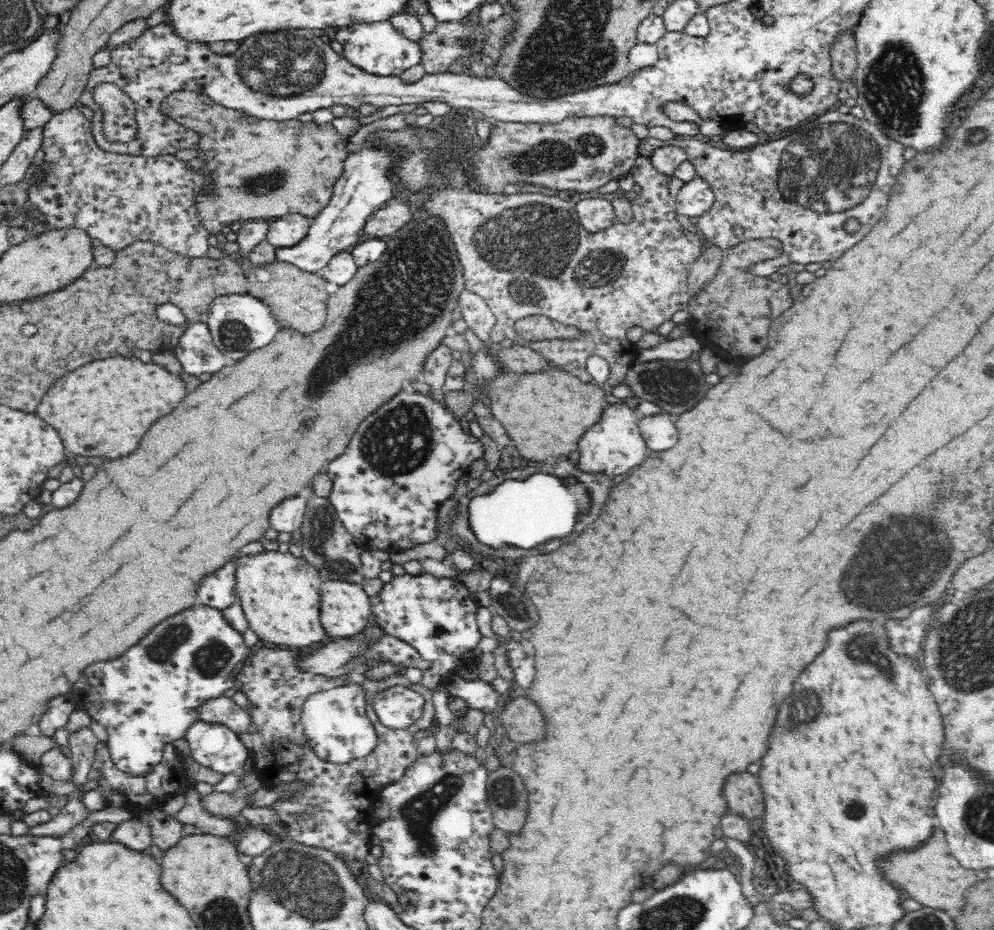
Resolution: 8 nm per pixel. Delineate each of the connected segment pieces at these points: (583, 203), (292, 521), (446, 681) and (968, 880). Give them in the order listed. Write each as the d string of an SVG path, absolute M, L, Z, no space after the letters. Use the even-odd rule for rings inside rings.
M585 197L573 200L581 226L590 234L608 228L617 218L608 198Z
M306 496L292 498L292 500L284 500L276 508L272 508L270 518L268 518L270 528L279 533L298 531L301 528L303 514L306 510L306 500Z
M406 572L400 576L394 575L390 582L383 584L382 590L371 598L371 608L372 623L384 627L386 634L408 642L419 652L418 667L423 671L420 683L432 692L440 686L448 689L452 677L455 675L454 672L444 670L444 664L452 664L452 660L448 660L448 655L463 657L467 654L467 656L471 656L471 652L478 646L478 642L482 638L480 629L483 624L479 617L482 609L456 578L438 578L427 572L421 572L419 575L410 575Z
M936 830L936 834L932 834L932 840L928 840L924 848L918 848L916 852L892 856L888 862L884 862L882 869L890 877L892 883L904 890L907 897L923 906L952 913L966 906L967 891L977 882L975 870L970 867L964 868L952 856L948 842L944 838L944 830Z

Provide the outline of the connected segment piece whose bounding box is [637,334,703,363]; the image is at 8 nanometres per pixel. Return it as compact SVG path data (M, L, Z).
M692 334L676 339L664 339L657 347L650 350L638 349L637 362L645 363L655 361L657 358L675 361L689 359L692 353L700 353L702 348L703 344Z

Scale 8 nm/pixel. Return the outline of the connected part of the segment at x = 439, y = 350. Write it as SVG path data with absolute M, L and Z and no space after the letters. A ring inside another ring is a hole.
M440 343L434 347L434 352L430 352L430 356L422 365L421 374L424 376L424 382L430 386L430 395L444 404L446 404L444 377L452 360L452 350Z

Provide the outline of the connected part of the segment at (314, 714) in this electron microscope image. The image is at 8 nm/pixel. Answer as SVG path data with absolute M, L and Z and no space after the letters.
M362 683L336 685L308 696L301 708L301 724L307 745L325 763L353 763L370 756L379 743L379 732L366 715L366 689Z

